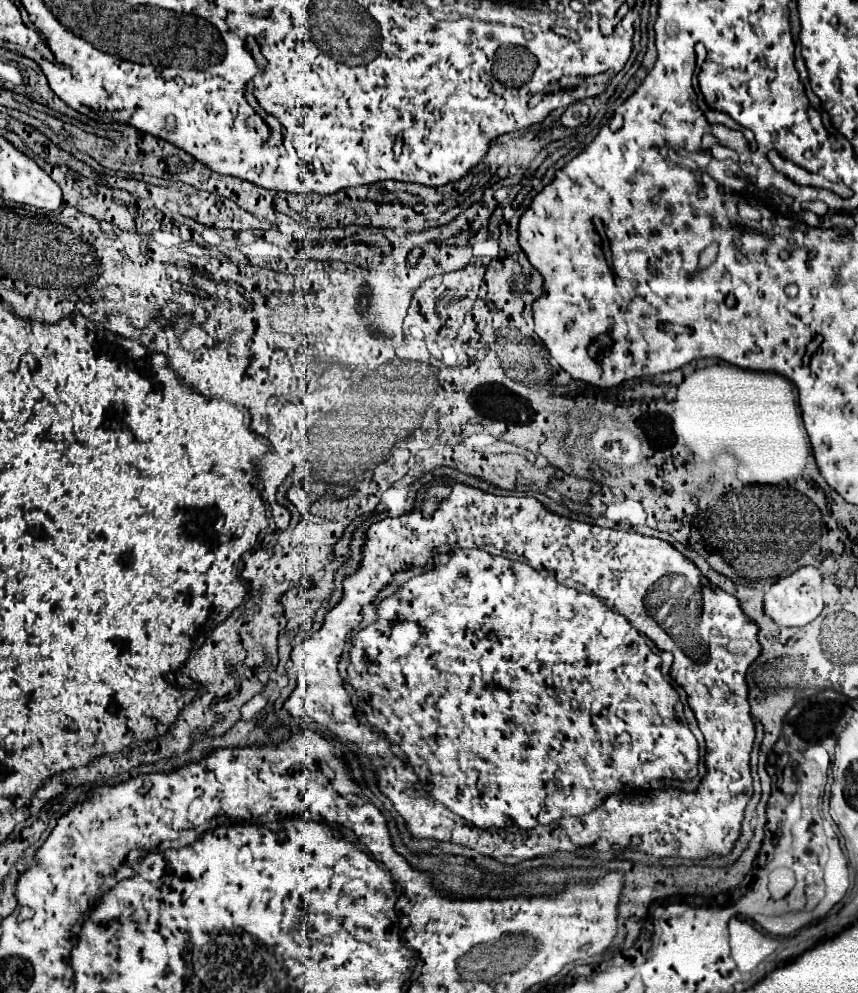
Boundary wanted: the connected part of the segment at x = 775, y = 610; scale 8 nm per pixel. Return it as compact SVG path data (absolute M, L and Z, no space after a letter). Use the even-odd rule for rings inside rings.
M802 566L788 578L780 578L764 596L764 612L780 626L804 626L822 612L822 574L814 566Z

